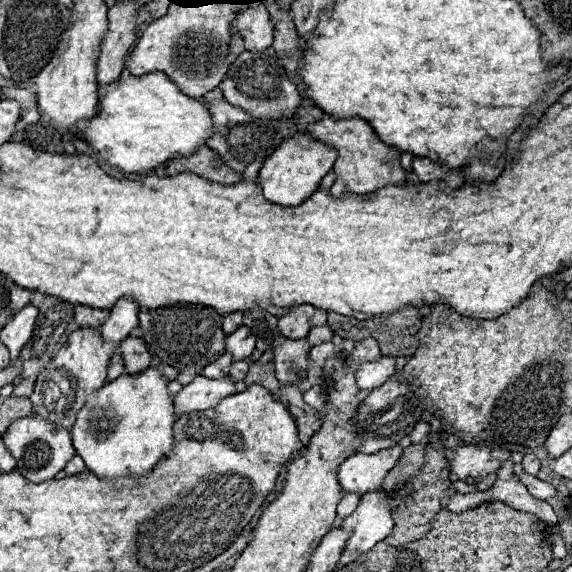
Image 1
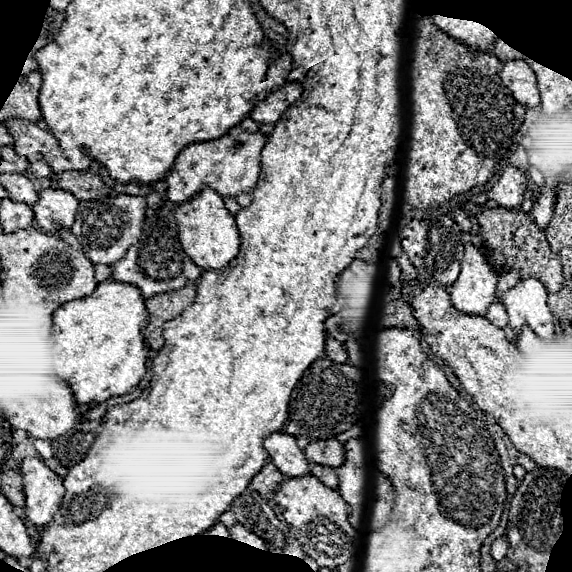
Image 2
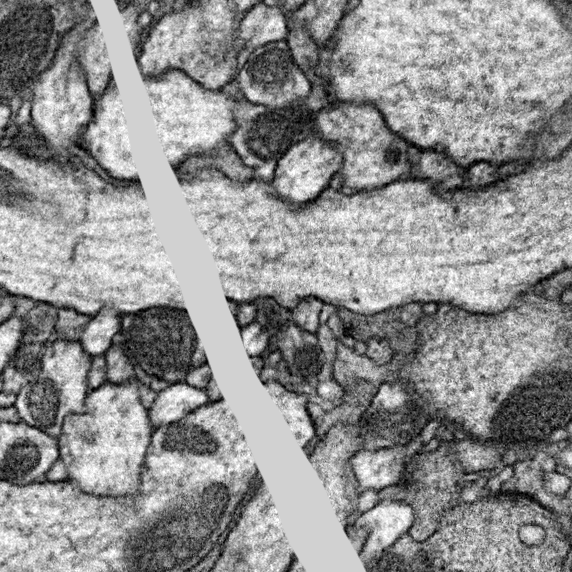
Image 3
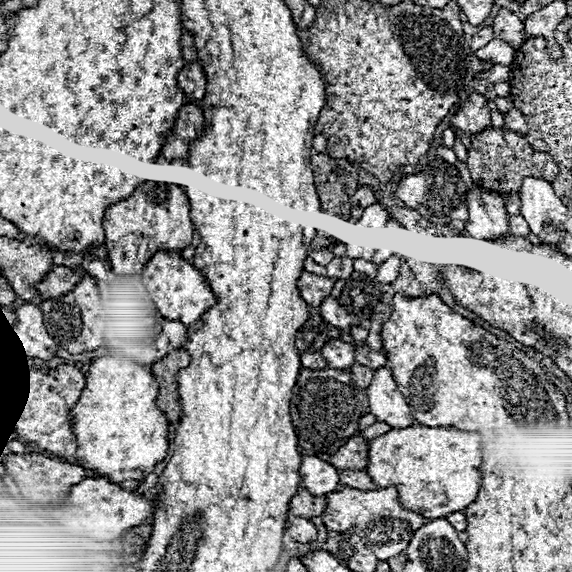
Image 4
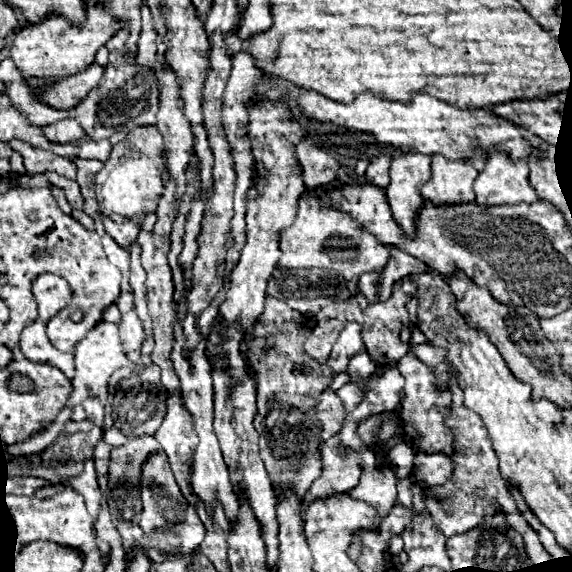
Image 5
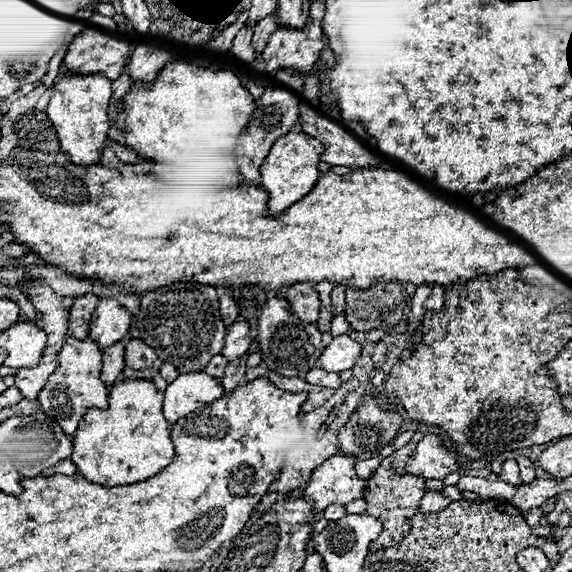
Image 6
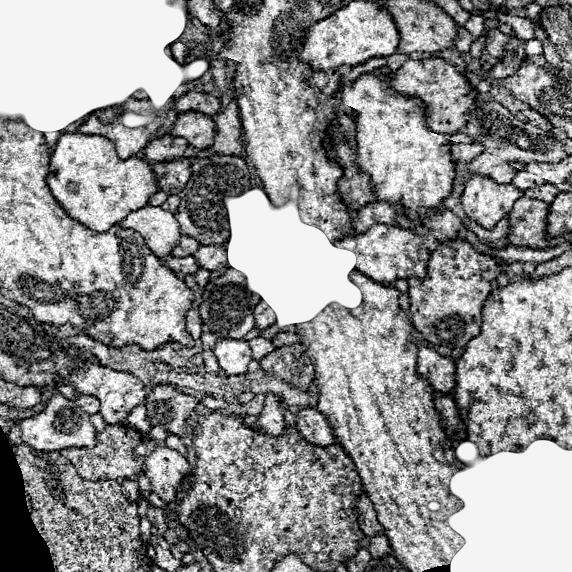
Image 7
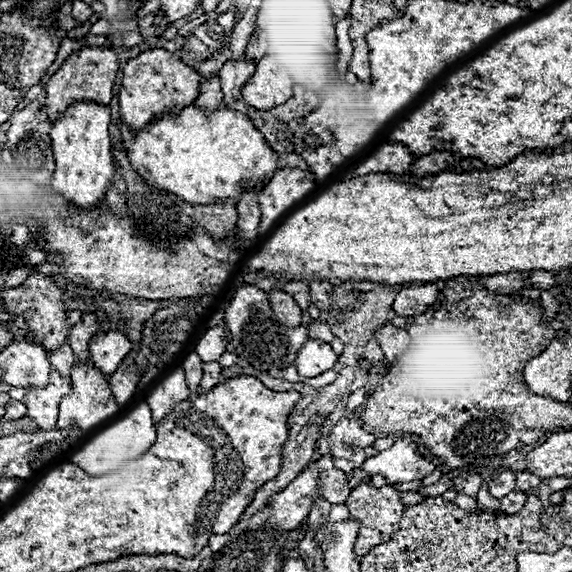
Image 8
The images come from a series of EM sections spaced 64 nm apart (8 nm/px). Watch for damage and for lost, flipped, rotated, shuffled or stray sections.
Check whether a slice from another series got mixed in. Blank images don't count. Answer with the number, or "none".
5

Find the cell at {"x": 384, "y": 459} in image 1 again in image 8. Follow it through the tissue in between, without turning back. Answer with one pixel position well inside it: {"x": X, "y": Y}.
{"x": 322, "y": 478}

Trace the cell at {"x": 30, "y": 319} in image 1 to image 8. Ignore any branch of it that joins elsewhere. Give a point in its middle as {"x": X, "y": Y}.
{"x": 25, "y": 364}

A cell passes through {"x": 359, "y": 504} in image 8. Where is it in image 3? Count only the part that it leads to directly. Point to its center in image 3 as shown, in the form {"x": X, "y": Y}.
{"x": 432, "y": 481}

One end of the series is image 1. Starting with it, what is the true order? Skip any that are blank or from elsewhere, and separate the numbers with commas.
1, 2, 3, 4, 6, 7, 8

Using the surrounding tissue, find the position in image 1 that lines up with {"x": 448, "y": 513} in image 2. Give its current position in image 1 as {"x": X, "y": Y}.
{"x": 143, "y": 533}

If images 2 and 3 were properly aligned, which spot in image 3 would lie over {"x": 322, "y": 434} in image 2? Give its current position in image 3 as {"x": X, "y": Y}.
{"x": 133, "y": 352}

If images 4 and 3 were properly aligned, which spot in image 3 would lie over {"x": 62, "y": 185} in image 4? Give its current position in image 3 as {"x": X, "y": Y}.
{"x": 399, "y": 56}

